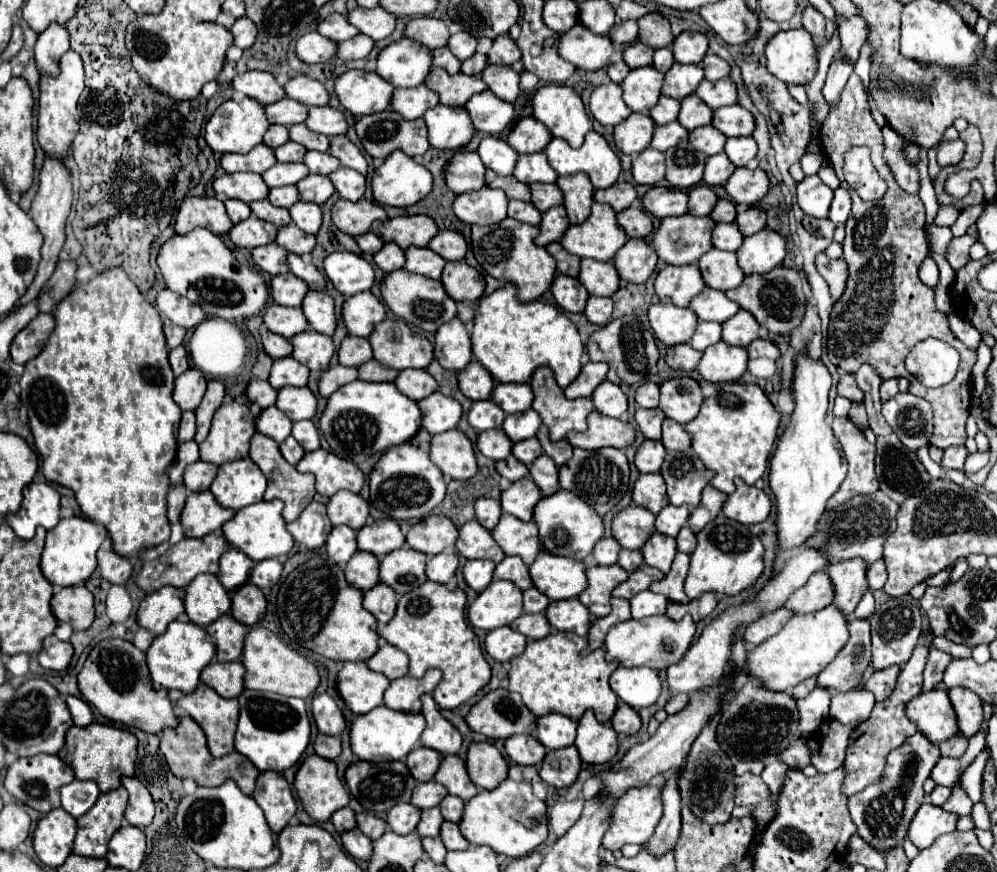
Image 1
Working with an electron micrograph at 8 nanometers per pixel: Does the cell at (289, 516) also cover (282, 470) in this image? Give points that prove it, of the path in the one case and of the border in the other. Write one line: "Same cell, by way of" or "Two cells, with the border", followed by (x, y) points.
Same cell, by way of (298, 497)

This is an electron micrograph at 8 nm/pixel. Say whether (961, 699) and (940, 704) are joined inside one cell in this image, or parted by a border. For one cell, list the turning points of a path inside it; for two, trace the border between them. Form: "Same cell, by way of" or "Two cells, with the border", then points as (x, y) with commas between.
Two cells, with the border (948, 692), (952, 707), (954, 707), (955, 714), (958, 718), (959, 736)

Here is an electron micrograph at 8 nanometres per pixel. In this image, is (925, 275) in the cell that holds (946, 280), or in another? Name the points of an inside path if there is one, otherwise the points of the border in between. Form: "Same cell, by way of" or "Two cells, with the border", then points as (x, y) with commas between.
Two cells, with the border (926, 255), (933, 257), (936, 260), (936, 263), (938, 264), (938, 284)

